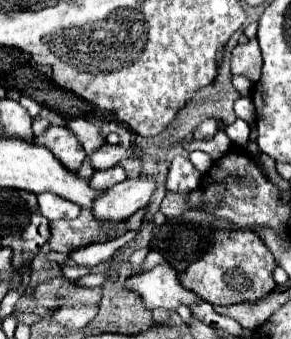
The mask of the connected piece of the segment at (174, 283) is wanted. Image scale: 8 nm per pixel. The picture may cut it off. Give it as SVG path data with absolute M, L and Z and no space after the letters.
M166 261L158 267L154 267L148 273L134 275L124 285L128 291L134 291L148 309L164 307L164 309L178 309L180 305L192 307L198 301L202 301L196 293L184 289L178 283L174 267Z

